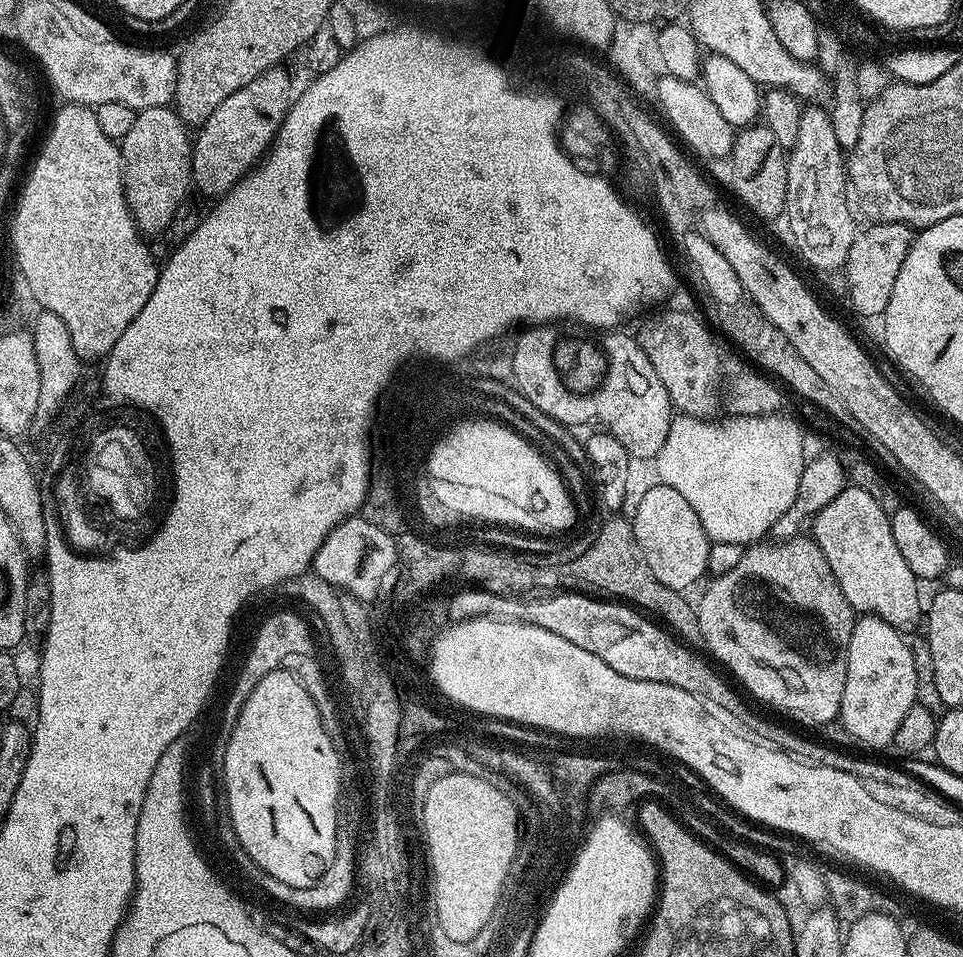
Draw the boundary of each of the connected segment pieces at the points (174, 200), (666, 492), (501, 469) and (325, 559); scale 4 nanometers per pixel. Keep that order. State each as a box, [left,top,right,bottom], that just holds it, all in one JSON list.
[[119,107,192,233],[636,482,710,593],[427,418,576,534],[314,514,398,601]]

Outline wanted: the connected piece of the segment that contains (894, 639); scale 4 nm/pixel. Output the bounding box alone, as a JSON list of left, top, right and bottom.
[839,615,920,748]

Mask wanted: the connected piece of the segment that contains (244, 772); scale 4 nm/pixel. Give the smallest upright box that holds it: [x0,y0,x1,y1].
[222,670,339,884]

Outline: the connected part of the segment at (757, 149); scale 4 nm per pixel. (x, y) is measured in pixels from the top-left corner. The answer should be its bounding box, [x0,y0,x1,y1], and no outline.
[730,124,787,218]

